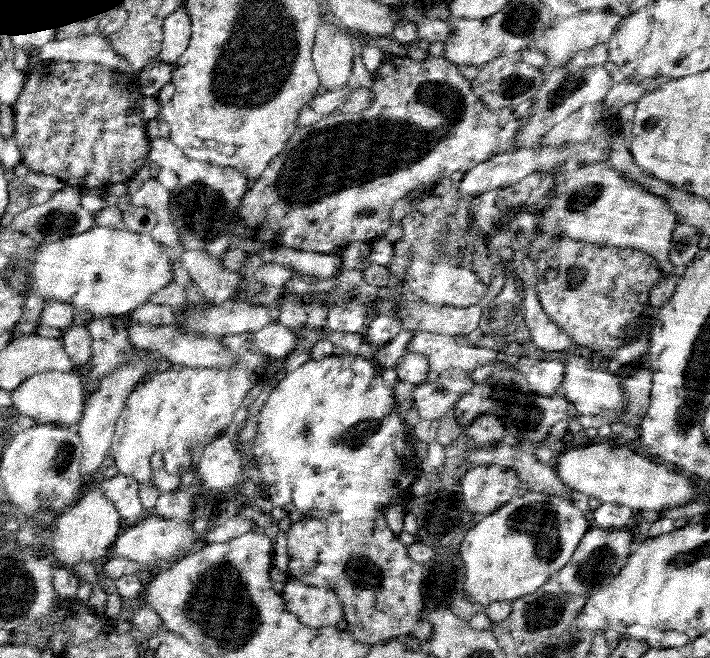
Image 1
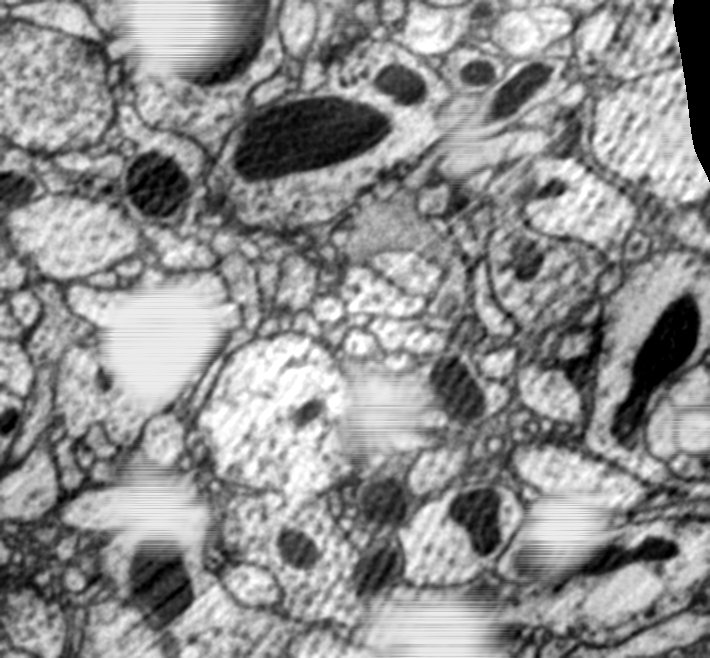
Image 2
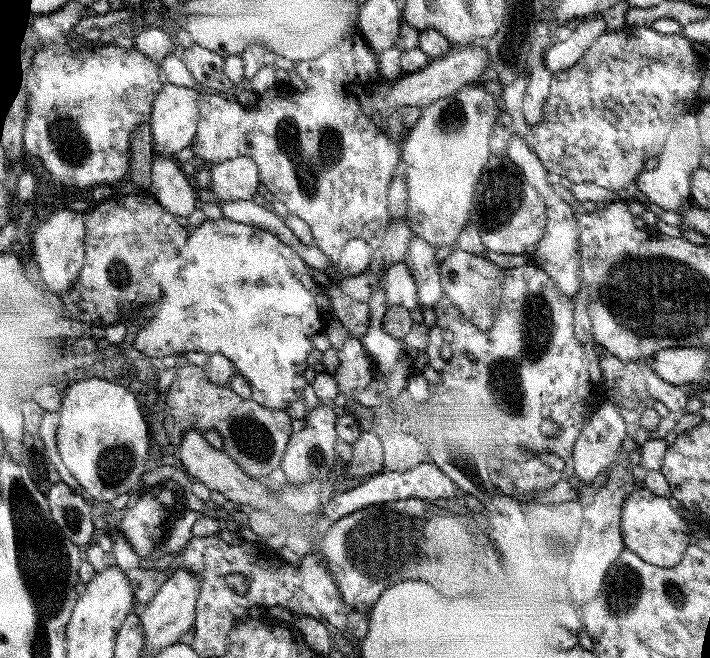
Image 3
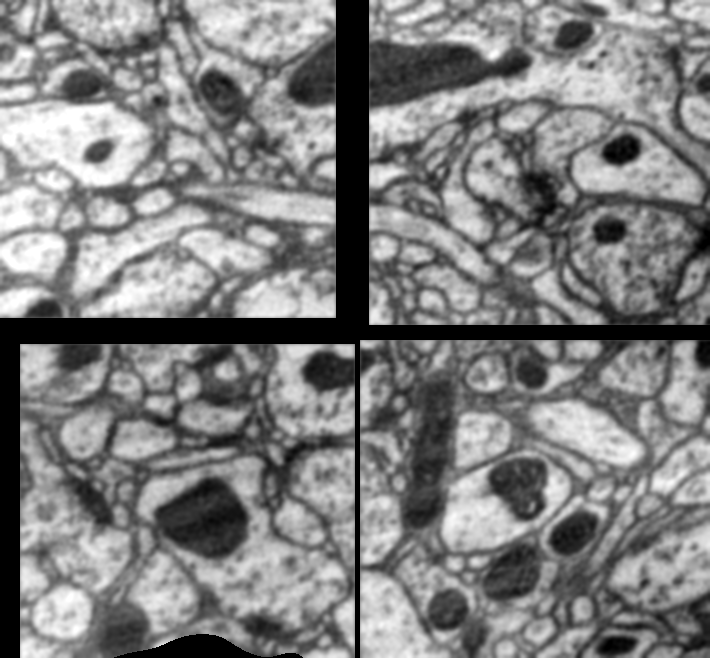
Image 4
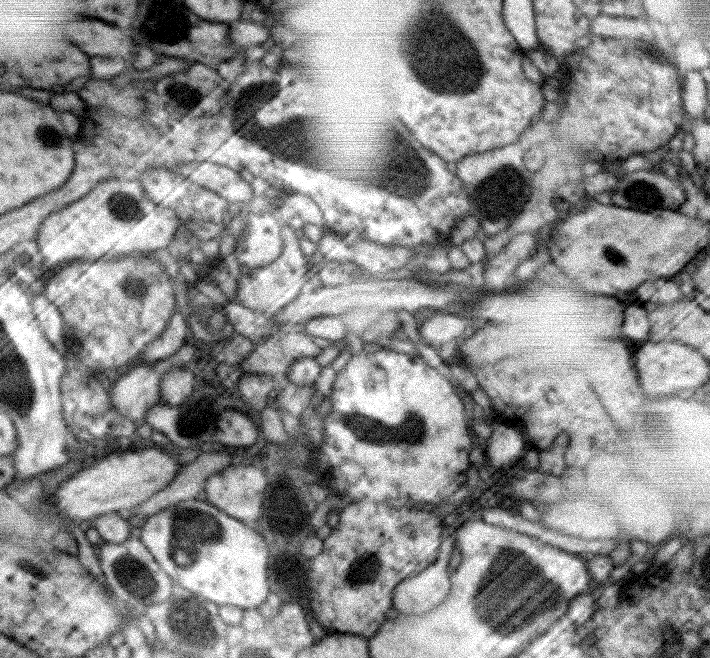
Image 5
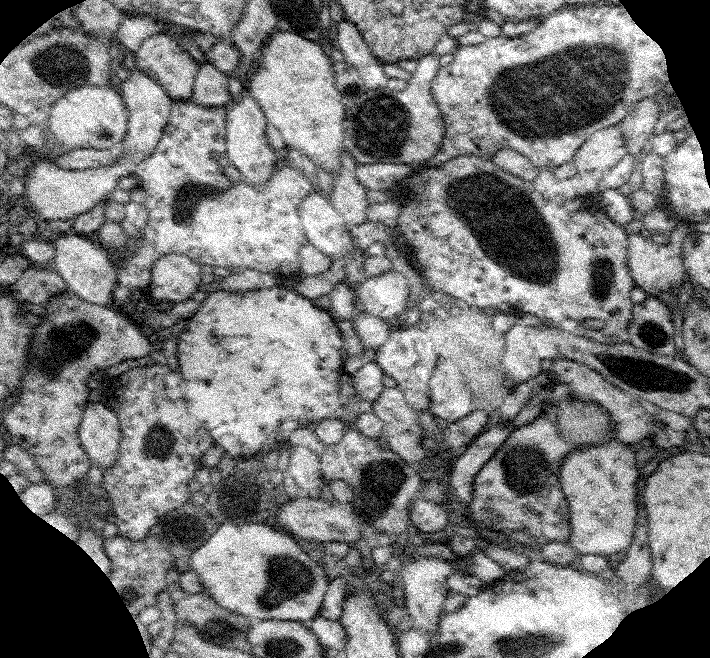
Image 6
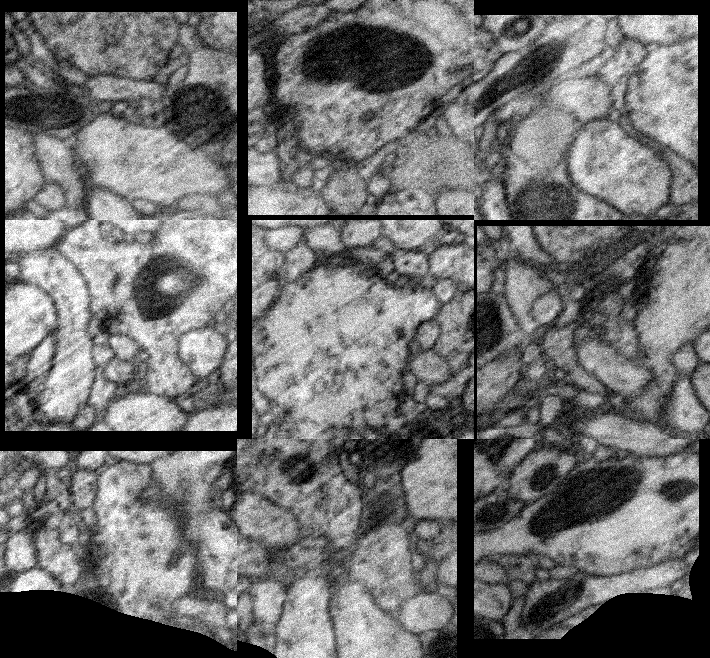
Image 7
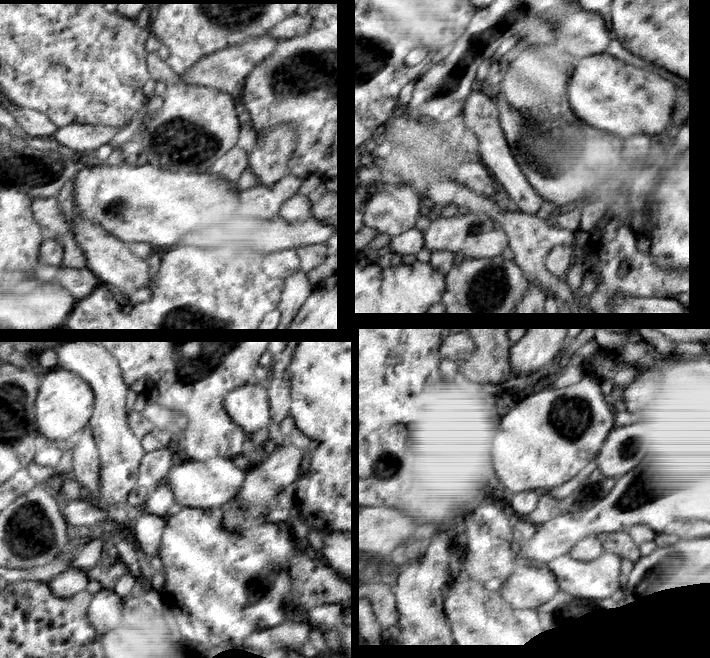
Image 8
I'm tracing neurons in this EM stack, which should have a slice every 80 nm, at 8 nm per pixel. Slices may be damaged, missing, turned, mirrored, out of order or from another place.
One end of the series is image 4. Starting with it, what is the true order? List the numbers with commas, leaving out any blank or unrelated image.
4, 5, 1, 2, 6, 7, 8, 3

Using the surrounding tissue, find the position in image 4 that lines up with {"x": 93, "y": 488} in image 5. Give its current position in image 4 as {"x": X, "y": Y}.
{"x": 625, "y": 445}

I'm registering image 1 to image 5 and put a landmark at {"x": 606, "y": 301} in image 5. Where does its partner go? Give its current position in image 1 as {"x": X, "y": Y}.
{"x": 106, "y": 324}

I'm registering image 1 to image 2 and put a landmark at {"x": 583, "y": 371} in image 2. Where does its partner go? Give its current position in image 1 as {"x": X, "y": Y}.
{"x": 636, "y": 374}

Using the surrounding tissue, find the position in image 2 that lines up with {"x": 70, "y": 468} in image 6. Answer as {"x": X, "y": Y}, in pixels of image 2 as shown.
{"x": 268, "y": 631}

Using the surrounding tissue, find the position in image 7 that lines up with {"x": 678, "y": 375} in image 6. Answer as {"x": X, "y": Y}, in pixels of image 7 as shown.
{"x": 564, "y": 33}

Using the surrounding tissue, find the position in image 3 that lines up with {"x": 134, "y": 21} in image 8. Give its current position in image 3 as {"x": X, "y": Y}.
{"x": 628, "y": 182}

